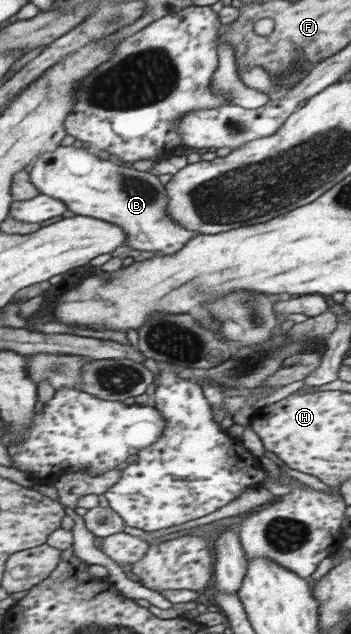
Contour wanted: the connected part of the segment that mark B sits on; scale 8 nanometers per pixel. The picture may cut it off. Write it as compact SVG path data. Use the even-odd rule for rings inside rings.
M59 146L56 151L42 153L27 168L30 182L40 193L64 201L75 215L94 217L124 229L130 243L126 247L138 251L154 251L154 255L172 256L180 252L198 233L180 226L168 216L168 192L150 172L117 165L111 160L98 159L85 148Z

